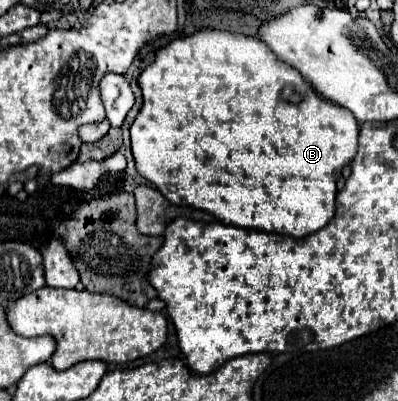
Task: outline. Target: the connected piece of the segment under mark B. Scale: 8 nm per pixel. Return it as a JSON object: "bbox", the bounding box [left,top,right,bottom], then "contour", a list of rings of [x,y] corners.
{"bbox":[131,30,359,238],"contour":[[[200,30],[173,40],[171,44],[163,46],[155,62],[147,66],[139,76],[139,88],[143,90],[143,106],[131,126],[131,150],[137,162],[137,170],[141,176],[145,176],[149,182],[157,186],[157,190],[173,204],[189,204],[201,210],[207,210],[215,214],[221,222],[233,224],[233,226],[245,226],[245,228],[257,228],[265,232],[279,232],[289,234],[293,238],[305,238],[309,234],[315,234],[331,218],[335,216],[335,196],[337,196],[337,180],[341,178],[341,172],[345,166],[349,166],[357,154],[357,140],[359,140],[359,126],[351,112],[345,108],[331,104],[323,100],[315,90],[309,86],[309,82],[295,70],[291,70],[287,64],[279,62],[275,54],[253,36],[245,34],[233,34],[221,30]]]}

